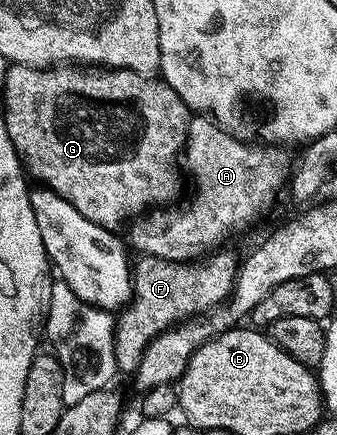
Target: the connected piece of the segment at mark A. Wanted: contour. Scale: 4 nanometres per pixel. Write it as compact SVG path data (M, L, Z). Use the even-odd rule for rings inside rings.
M192 115L181 160L193 180L195 194L184 212L157 208L138 215L128 225L128 245L148 257L187 264L212 251L229 234L253 223L272 204L279 188L286 185L293 160L282 145L249 145L222 129L209 115Z

